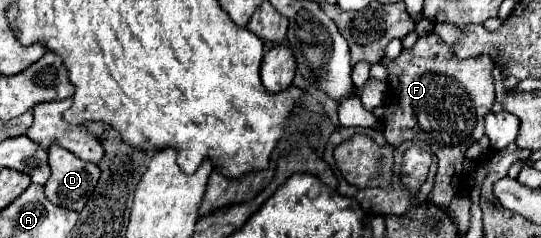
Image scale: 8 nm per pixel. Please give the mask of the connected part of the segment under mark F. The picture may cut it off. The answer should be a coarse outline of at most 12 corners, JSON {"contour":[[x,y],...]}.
{"contour":[[436,34],[388,68],[384,138],[438,158],[428,200],[460,190],[496,66]]}

